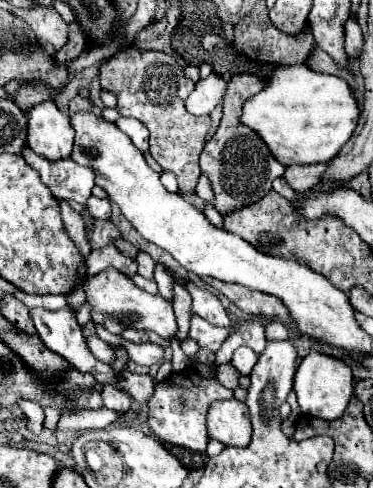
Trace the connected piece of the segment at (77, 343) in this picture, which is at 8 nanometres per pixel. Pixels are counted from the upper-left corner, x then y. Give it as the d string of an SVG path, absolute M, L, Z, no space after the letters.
M65 307L65 309L59 309L59 311L49 311L49 309L31 309L31 317L33 317L33 323L35 323L35 329L37 329L37 335L41 337L41 341L45 343L47 349L51 349L53 353L61 355L65 361L69 361L77 371L81 373L91 373L99 383L111 383L115 379L113 375L113 369L95 359L95 355L91 353L91 349L87 347L87 341L83 337L83 331L75 319L75 311L71 307Z

